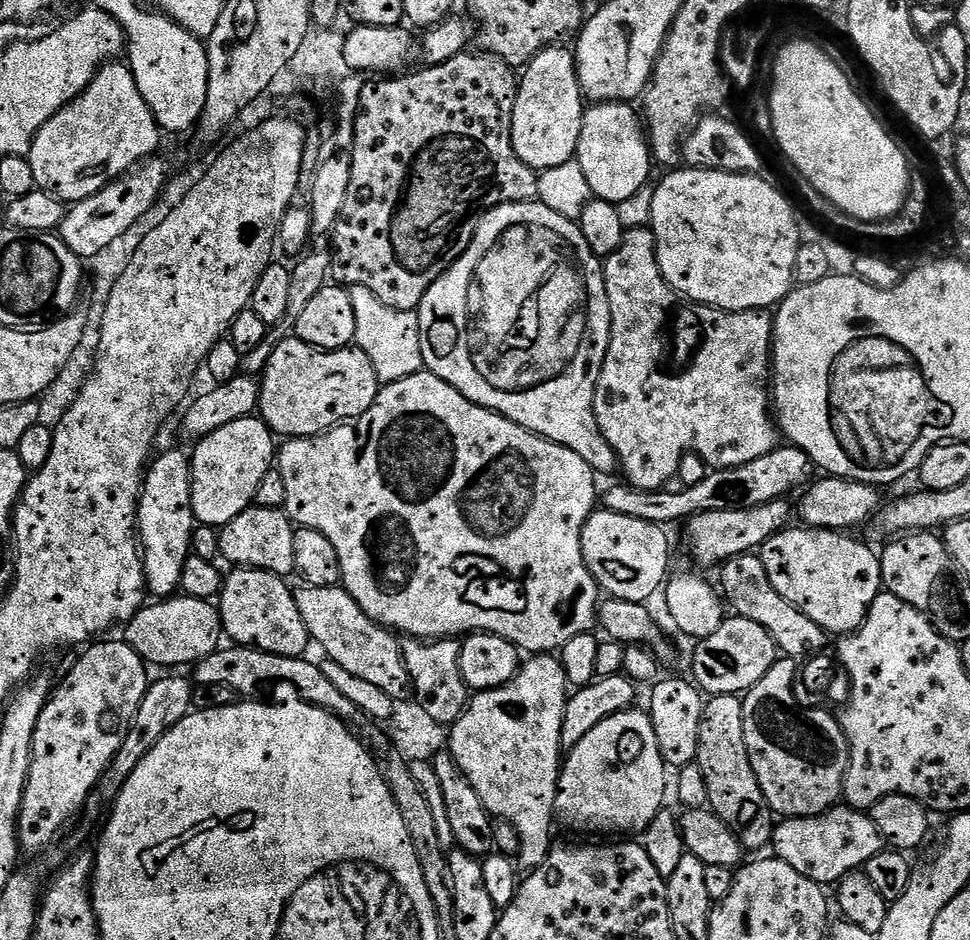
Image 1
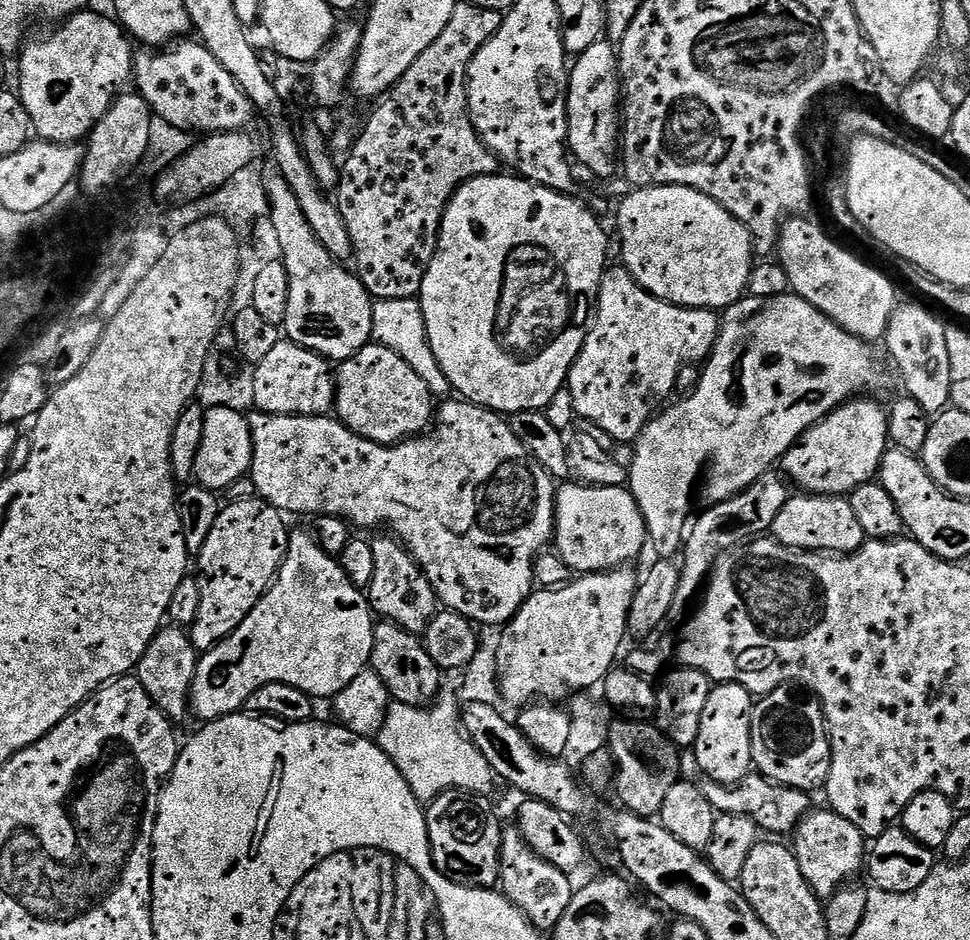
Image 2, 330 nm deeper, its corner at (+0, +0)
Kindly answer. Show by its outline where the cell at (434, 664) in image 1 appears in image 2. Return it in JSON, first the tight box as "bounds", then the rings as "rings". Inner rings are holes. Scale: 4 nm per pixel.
{"bounds":[366,534,438,634],"rings":[[[380,534],[372,540],[374,550],[374,579],[366,589],[368,603],[377,617],[392,620],[408,632],[422,634],[436,617],[438,601],[432,583],[408,549],[391,534]]]}

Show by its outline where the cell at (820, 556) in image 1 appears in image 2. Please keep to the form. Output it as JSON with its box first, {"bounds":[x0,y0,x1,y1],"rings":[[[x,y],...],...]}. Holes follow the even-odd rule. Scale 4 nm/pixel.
{"bounds":[771,494,865,552],"rings":[[[811,494],[789,495],[786,506],[774,518],[771,539],[782,546],[805,548],[808,552],[856,552],[865,542],[862,522],[854,515],[854,506],[843,496],[814,496]]]}

